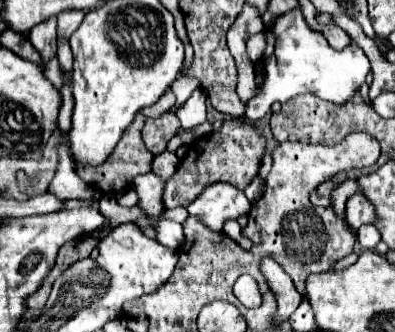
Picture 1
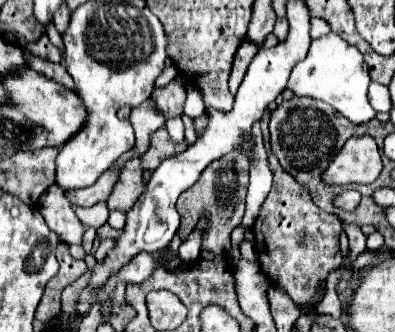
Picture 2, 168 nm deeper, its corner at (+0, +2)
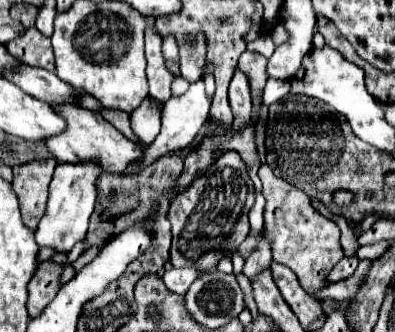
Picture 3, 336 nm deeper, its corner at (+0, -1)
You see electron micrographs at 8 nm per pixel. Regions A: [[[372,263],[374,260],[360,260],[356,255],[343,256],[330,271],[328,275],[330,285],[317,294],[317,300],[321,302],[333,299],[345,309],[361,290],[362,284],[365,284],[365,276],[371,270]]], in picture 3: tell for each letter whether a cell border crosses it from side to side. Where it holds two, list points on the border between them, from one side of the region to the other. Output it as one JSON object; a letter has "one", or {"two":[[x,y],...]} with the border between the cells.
{"A":{"two":[[360,260],[352,273],[345,278],[330,283]]}}

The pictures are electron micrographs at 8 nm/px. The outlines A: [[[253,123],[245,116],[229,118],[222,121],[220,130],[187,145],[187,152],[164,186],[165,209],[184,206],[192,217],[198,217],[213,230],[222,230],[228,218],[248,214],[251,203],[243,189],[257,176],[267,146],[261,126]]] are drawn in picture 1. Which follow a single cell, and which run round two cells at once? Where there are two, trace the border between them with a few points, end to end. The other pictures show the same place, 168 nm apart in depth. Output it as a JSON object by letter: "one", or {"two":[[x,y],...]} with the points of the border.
{"A":{"two":[[242,189],[228,181],[214,181],[207,185],[186,207]]}}

